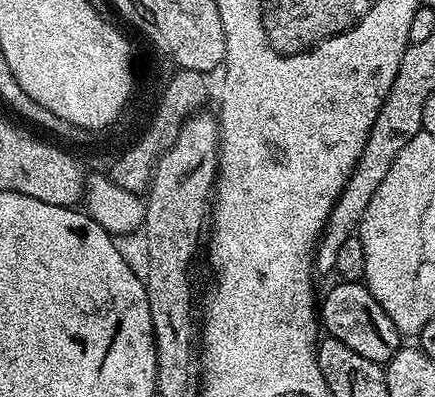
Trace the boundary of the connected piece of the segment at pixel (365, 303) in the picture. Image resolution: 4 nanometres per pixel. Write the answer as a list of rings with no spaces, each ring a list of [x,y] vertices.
[[[335,281],[328,289],[327,296],[324,299],[322,296],[321,323],[325,331],[327,327],[326,334],[330,338],[341,341],[341,345],[349,345],[353,353],[361,353],[361,357],[369,357],[369,361],[380,365],[386,365],[399,352],[401,346],[401,333],[393,325],[393,321],[389,321],[389,313],[385,313],[381,305],[377,305],[373,293],[359,281]]]

